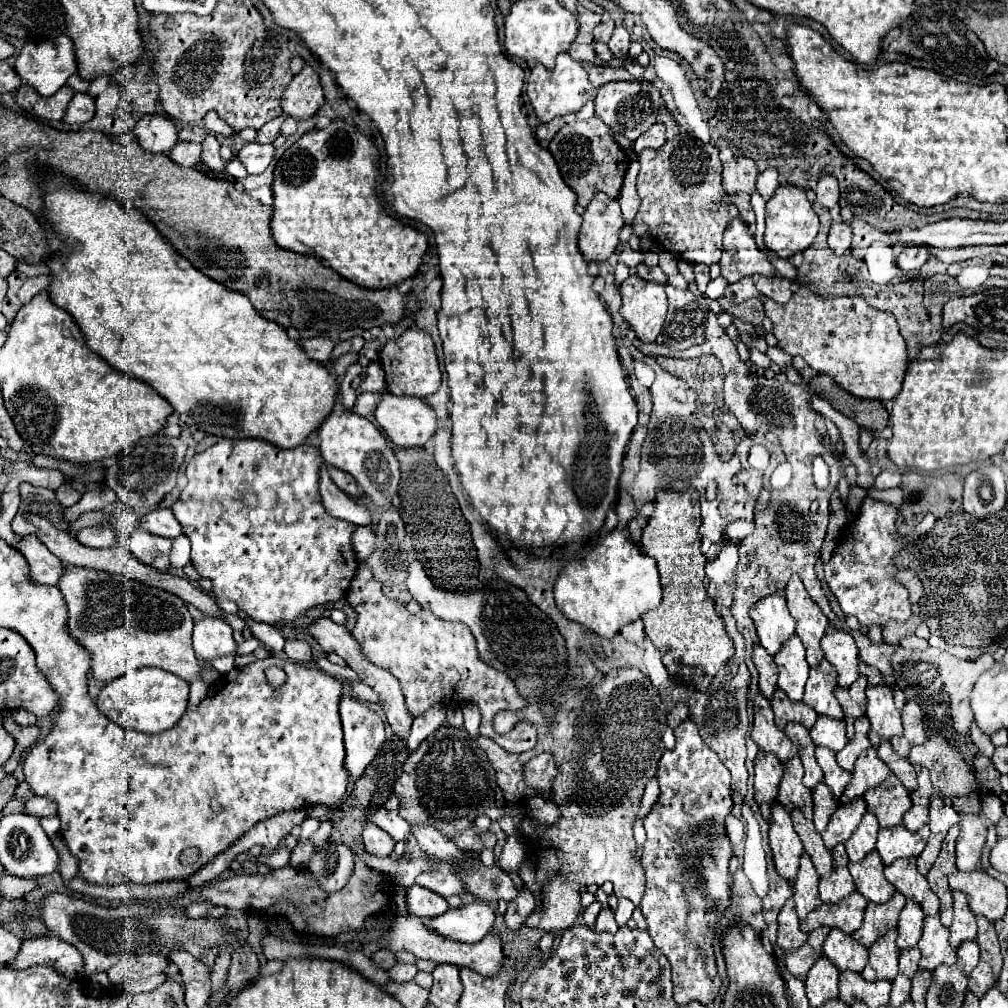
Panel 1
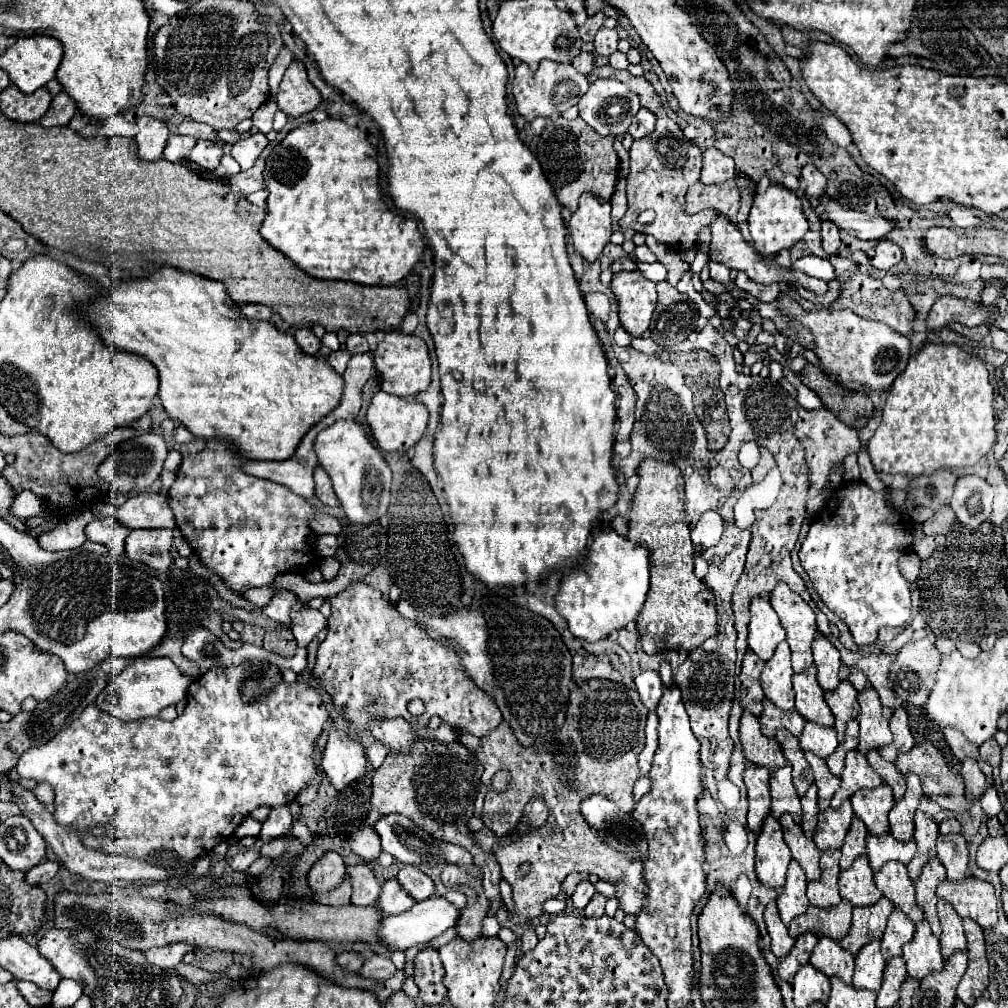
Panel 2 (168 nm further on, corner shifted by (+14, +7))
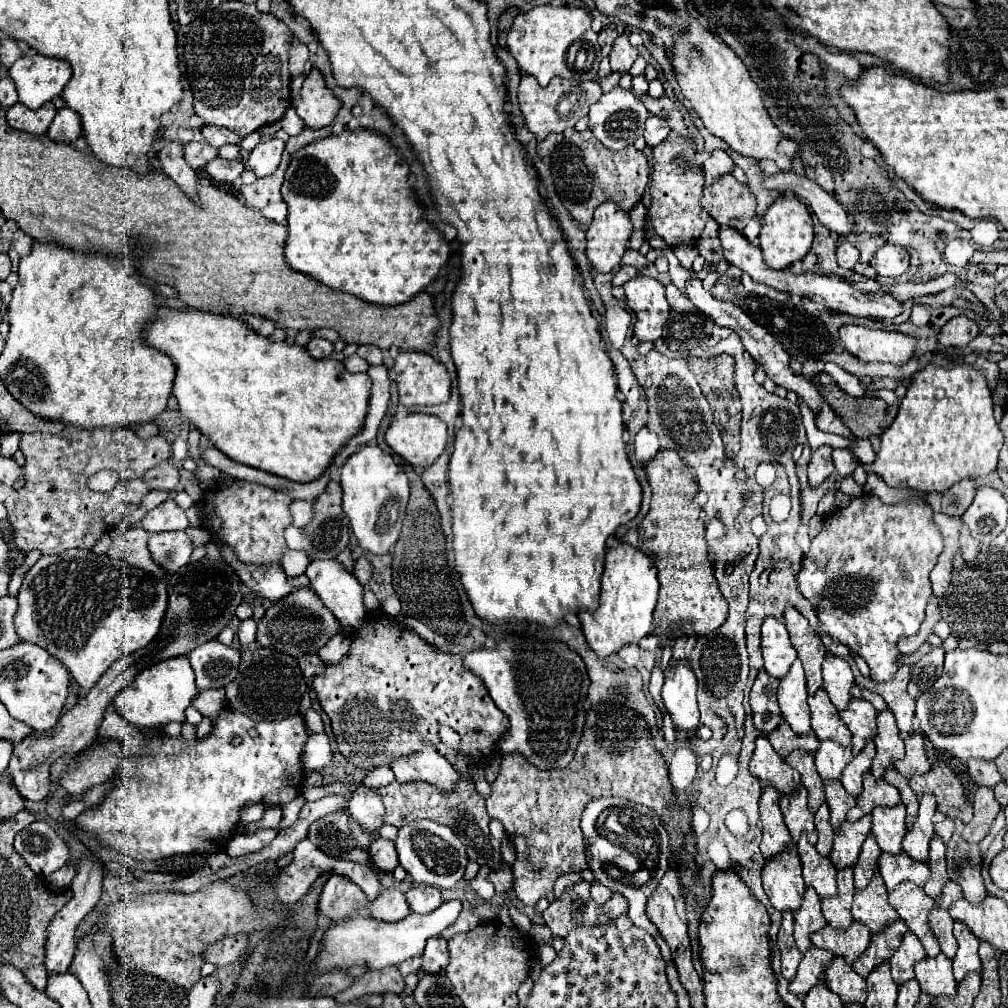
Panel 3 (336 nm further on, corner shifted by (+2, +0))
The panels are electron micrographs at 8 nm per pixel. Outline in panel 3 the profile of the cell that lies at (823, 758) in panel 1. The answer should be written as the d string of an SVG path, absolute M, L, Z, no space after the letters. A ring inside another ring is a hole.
M829 780L825 784L825 802L831 812L831 826L839 828L845 822L845 814L849 808L855 806L855 798L845 792L839 780Z

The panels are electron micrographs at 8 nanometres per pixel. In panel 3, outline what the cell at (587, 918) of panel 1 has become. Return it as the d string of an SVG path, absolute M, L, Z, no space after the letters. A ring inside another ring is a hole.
M595 882L595 884L591 886L591 898L597 902L597 906L605 904L605 902L609 900L611 894L613 894L613 892L611 892L609 888L605 888L603 884L599 884L599 882Z

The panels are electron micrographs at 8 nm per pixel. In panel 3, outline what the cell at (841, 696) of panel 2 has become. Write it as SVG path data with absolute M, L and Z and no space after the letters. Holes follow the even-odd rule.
M851 698L849 706L841 712L843 722L853 734L853 756L857 756L863 750L865 740L871 740L877 734L875 716L877 710L863 698Z

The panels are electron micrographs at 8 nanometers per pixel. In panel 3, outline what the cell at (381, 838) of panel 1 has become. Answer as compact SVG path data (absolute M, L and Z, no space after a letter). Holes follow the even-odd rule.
M375 838L371 842L369 858L371 858L371 864L383 872L393 872L393 868L399 864L395 844L391 840L383 840L383 838Z

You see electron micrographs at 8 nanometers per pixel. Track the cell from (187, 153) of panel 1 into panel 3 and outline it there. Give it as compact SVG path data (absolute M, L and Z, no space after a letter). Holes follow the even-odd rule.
M189 142L189 144L185 144L185 162L191 168L203 168L215 156L217 156L217 148L209 146L207 142Z

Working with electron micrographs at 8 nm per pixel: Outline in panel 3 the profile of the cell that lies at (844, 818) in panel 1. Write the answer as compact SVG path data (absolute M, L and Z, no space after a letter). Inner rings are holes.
M871 814L863 816L857 822L843 822L835 830L835 842L829 854L829 860L835 864L835 868L847 868L857 862L861 844L865 842L869 830L871 830Z

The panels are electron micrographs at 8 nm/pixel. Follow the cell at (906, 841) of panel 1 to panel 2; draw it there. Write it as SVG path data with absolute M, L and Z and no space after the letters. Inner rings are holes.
M889 833L883 837L867 837L867 857L873 871L879 871L889 861L899 861L907 865L915 855L915 841L897 841Z

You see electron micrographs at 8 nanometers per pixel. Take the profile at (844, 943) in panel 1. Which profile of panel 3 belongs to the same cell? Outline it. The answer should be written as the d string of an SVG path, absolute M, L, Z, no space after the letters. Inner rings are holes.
M835 956L831 960L829 968L825 970L825 982L843 1000L843 1004L863 1004L867 998L865 978L859 976L849 964L845 964L841 956Z

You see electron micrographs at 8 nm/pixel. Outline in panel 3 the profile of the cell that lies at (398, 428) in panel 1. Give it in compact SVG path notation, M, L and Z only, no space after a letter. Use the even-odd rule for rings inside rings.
M411 412L391 420L385 442L411 466L427 468L447 444L447 426L437 416Z

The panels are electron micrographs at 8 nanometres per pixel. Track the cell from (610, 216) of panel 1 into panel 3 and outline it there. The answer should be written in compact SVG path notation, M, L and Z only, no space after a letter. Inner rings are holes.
M605 202L595 214L587 230L587 258L599 272L613 272L627 250L633 224L629 214L617 204Z

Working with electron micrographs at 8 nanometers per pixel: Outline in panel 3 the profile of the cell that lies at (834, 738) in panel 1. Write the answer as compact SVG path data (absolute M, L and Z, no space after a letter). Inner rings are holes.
M821 740L815 752L815 764L823 782L839 780L843 768L851 762L851 758L853 758L851 748L845 748L833 740Z

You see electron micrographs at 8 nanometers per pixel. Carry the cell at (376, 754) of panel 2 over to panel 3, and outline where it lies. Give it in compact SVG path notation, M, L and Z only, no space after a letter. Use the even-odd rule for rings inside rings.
M379 766L379 768L373 768L373 770L365 776L363 784L373 786L373 788L379 788L379 786L389 784L391 780L393 780L393 772L391 772L391 768L389 768L389 766Z

